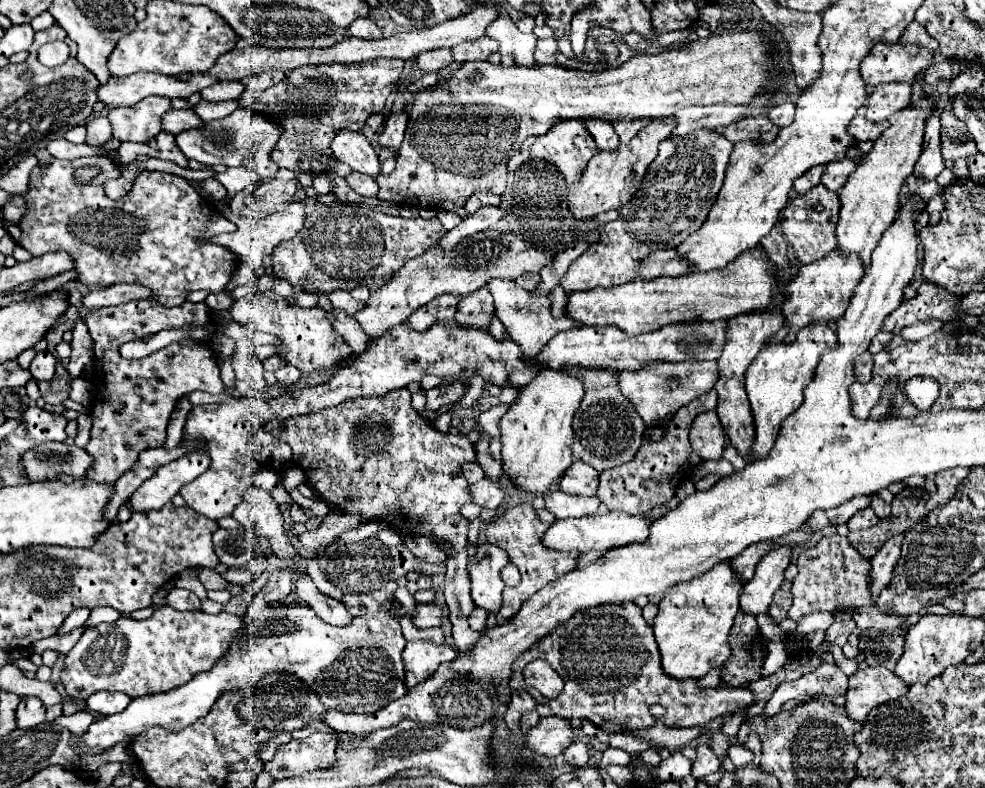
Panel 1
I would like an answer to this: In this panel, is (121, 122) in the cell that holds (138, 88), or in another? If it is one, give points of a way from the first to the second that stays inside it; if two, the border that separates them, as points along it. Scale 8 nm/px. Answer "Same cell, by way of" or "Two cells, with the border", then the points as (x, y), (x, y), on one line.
Two cells, with the border (110, 108), (133, 106), (134, 104), (137, 104), (140, 100), (143, 100), (144, 98), (153, 95), (167, 96), (171, 99)

